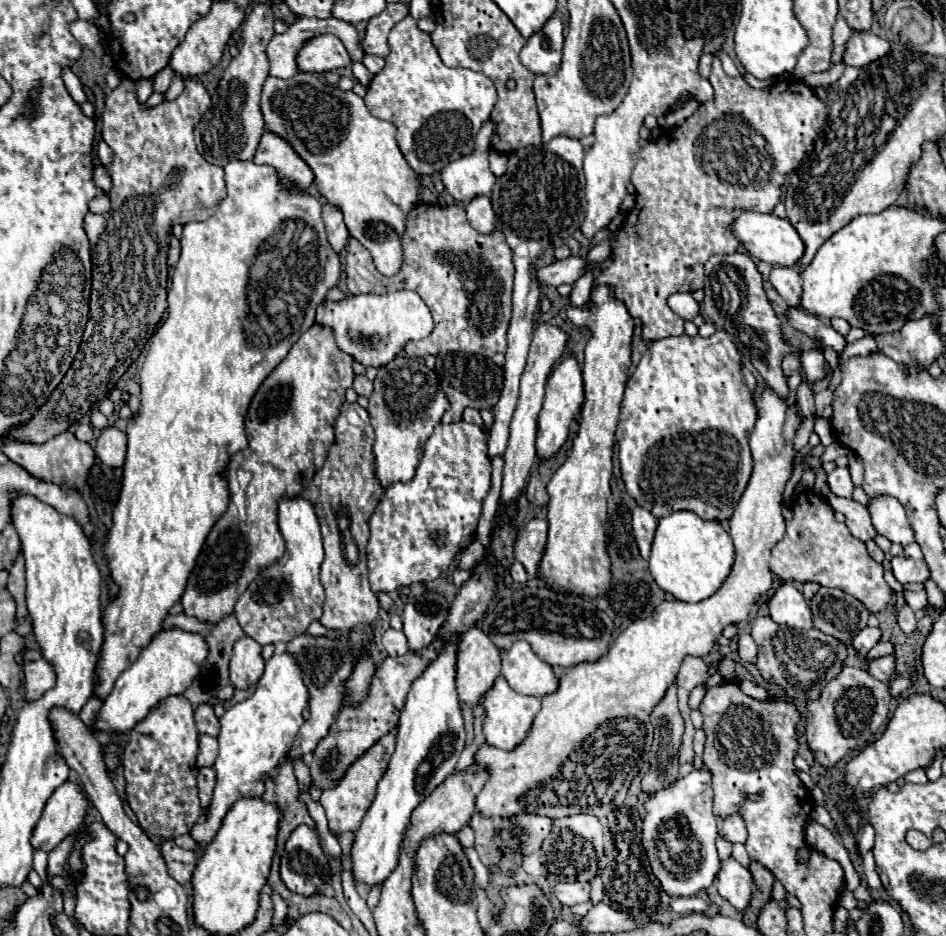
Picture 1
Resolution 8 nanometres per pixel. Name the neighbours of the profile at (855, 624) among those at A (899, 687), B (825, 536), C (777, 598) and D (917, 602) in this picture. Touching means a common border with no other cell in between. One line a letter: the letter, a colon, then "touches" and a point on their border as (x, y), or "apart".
A: apart
B: touches (849, 594)
C: touches (811, 612)
D: apart

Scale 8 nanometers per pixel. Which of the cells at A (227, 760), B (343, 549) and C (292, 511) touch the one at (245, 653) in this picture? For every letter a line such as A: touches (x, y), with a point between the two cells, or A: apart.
A: touches (262, 672)
B: apart
C: touches (254, 639)

